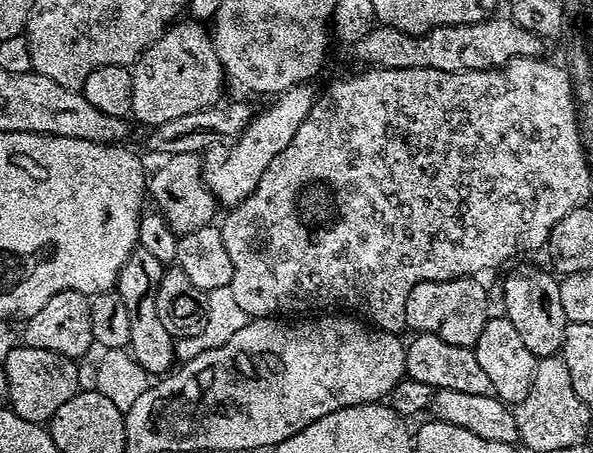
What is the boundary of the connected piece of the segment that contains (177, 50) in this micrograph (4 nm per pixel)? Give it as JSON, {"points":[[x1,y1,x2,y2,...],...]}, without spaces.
{"points":[[176,21,167,30,159,36,157,41,153,41,150,45,145,48,139,55,139,58,135,60,133,66,130,68,131,76,133,77,133,101,131,102,131,115,134,118,139,118,141,122,147,123,148,128,160,127,165,121,174,121,177,117,185,117,185,113,197,113,197,109,205,109,206,107,216,106,220,102,219,94,223,91,223,79,225,80,225,72,221,61,217,57,215,52,215,45,212,36,209,34,202,22,190,21,191,23,183,23,184,21]]}

